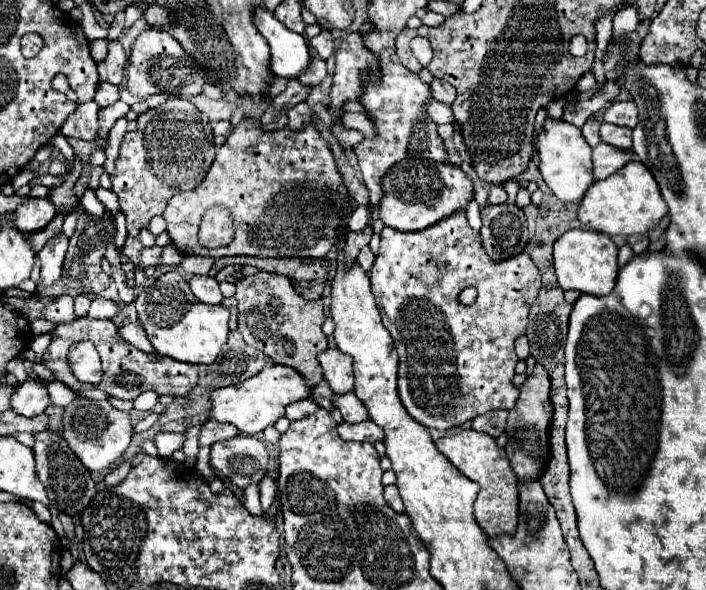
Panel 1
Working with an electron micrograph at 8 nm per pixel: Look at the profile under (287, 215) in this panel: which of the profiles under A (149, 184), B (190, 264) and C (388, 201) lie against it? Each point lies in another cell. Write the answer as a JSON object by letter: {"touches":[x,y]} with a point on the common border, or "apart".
{"A":{"touches":[195,186]},"B":{"touches":[199,255]},"C":"apart"}

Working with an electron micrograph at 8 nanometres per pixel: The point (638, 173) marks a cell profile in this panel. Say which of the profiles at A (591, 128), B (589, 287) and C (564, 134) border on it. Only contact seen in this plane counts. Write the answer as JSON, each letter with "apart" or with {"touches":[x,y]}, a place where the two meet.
{"A":"apart","B":{"touches":[597,231]},"C":{"touches":[586,191]}}

